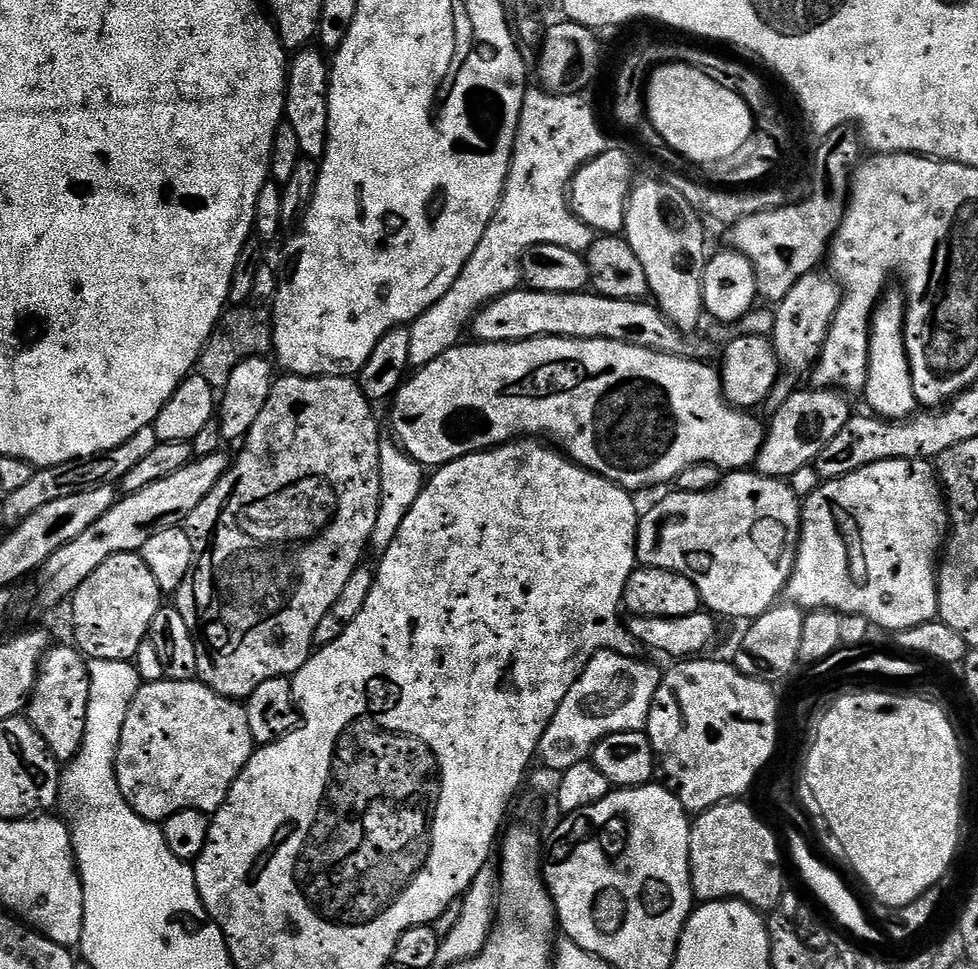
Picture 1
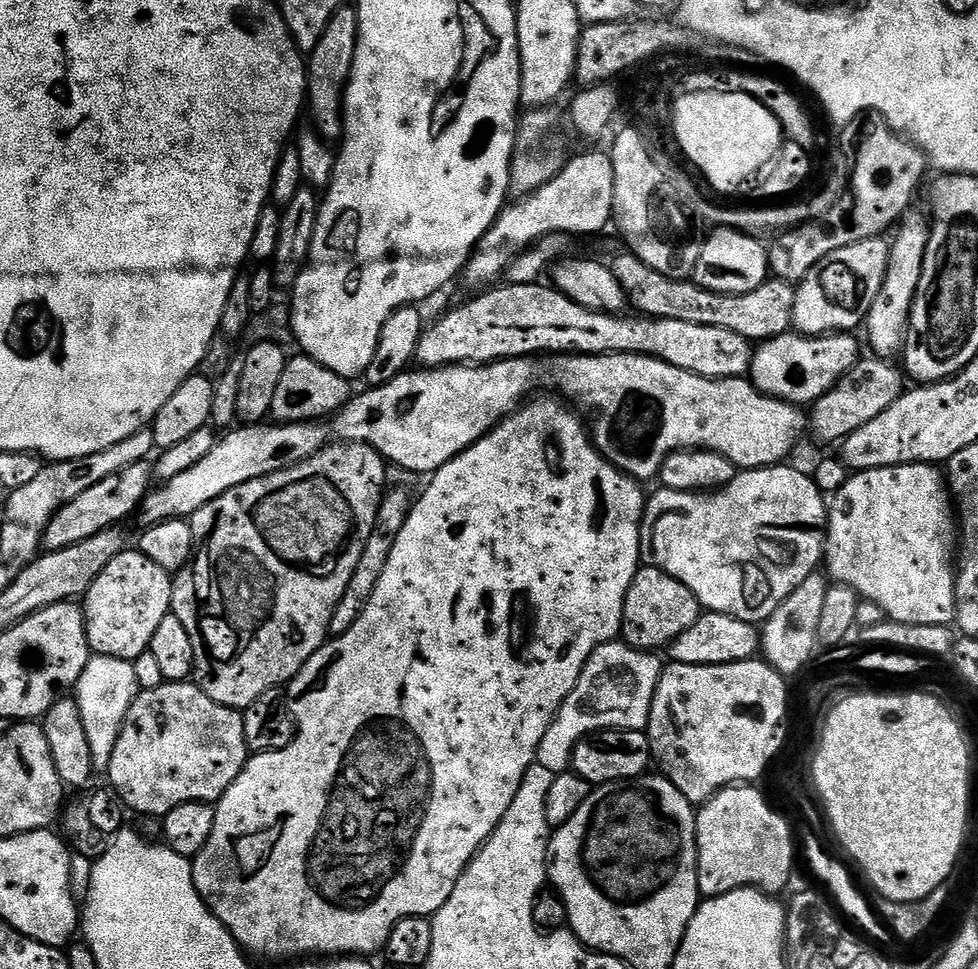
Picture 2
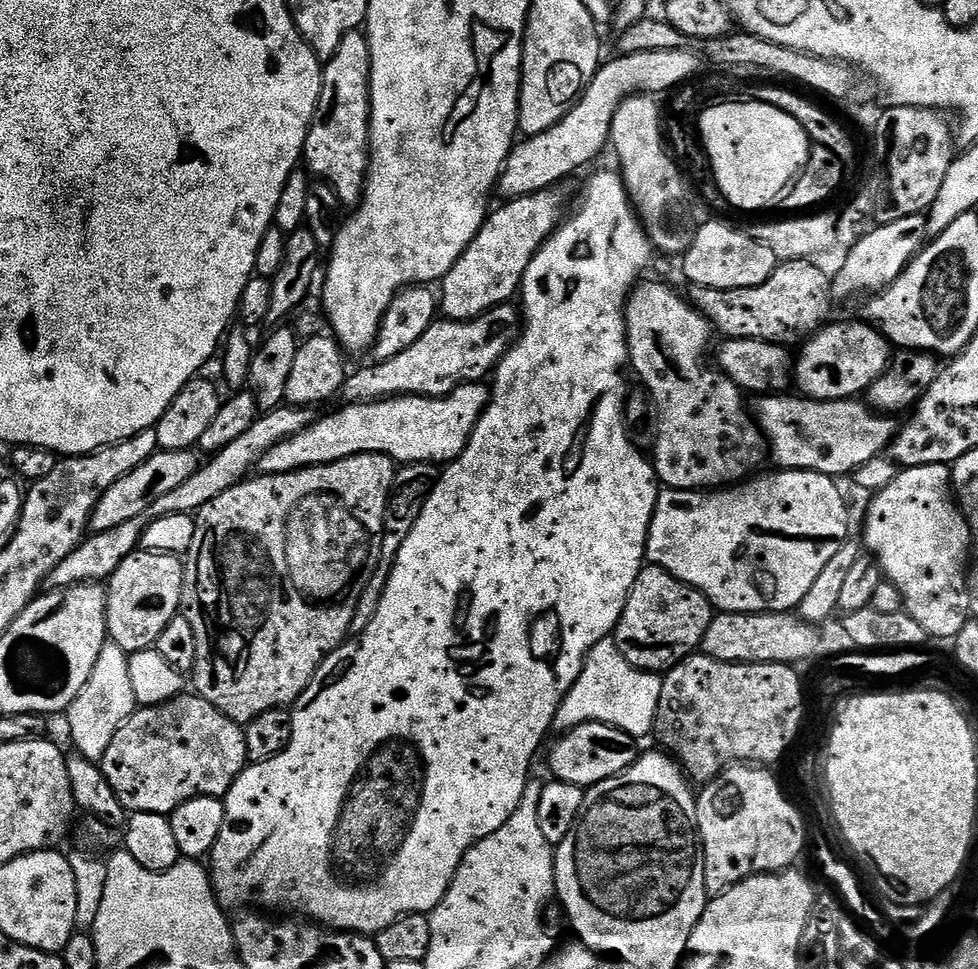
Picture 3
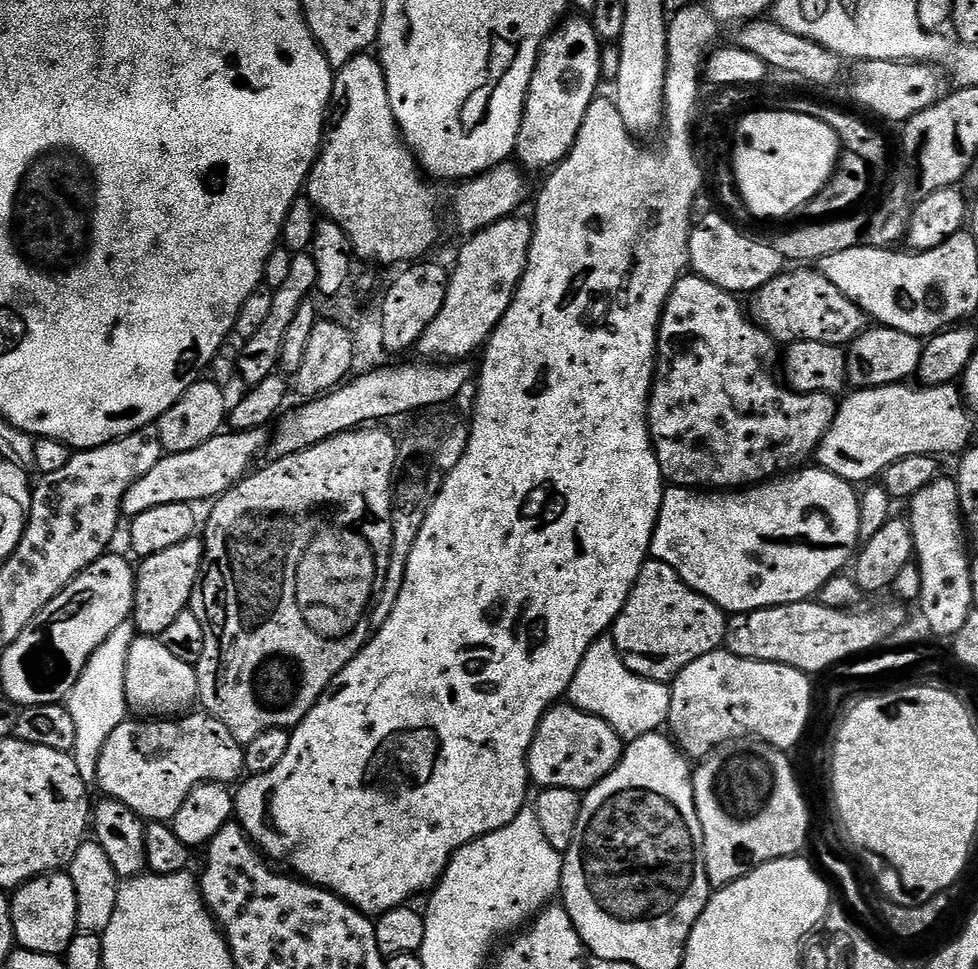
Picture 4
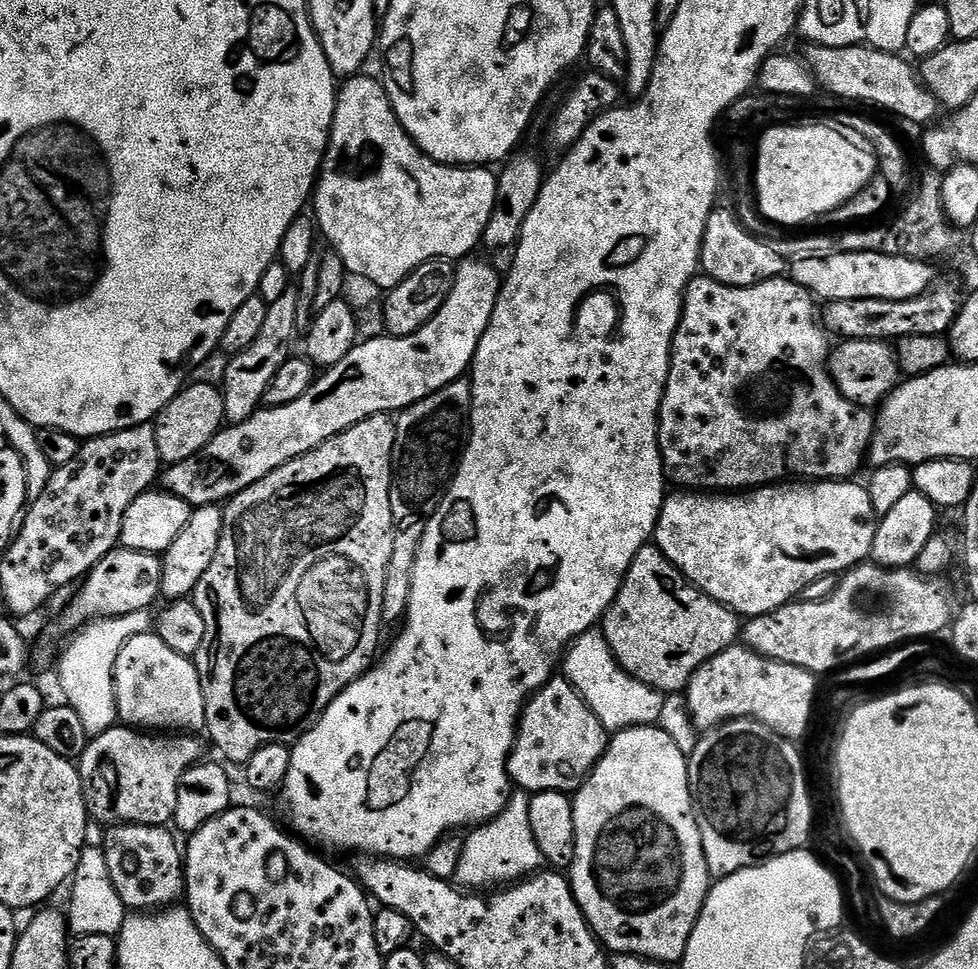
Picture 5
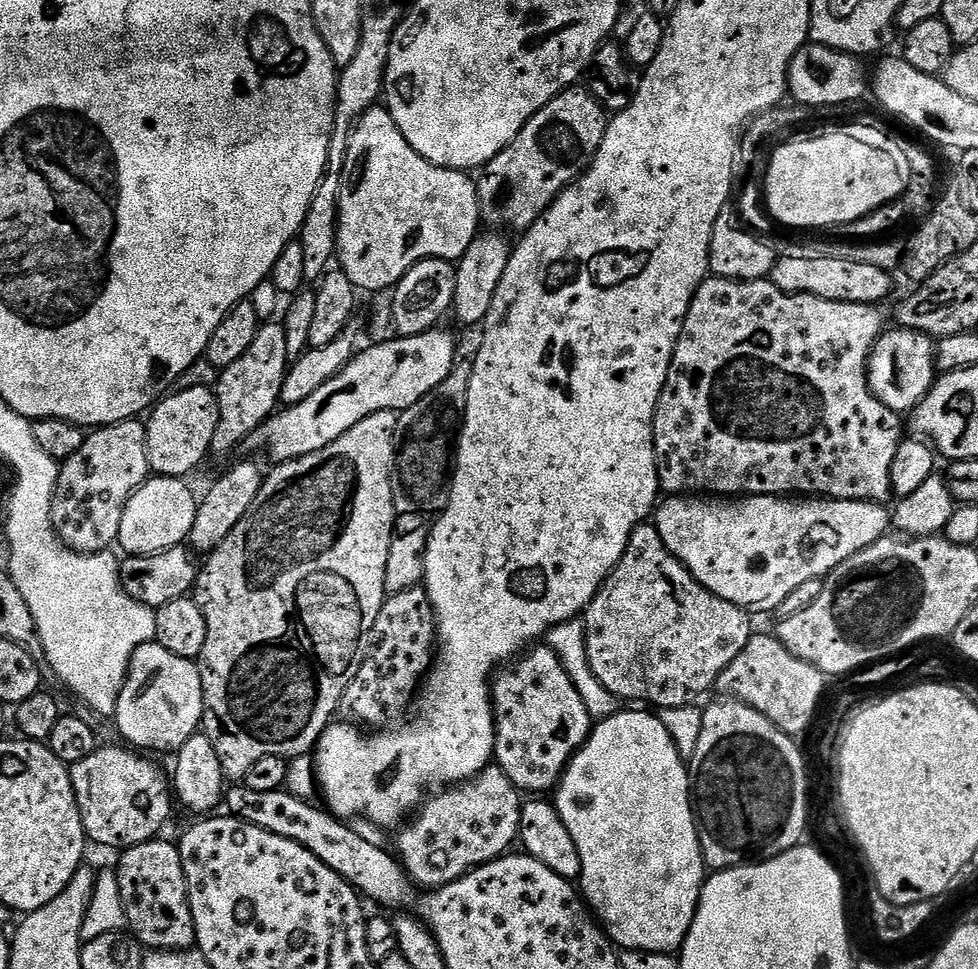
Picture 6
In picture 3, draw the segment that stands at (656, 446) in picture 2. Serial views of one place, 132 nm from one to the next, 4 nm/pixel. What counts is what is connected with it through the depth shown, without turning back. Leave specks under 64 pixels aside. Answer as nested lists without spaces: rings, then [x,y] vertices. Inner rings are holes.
[[[477,382],[463,384],[448,396],[389,396],[386,400],[368,400],[364,404],[345,403],[337,412],[321,420],[313,419],[306,430],[270,446],[258,468],[280,476],[283,472],[319,470],[326,464],[362,454],[388,456],[400,466],[428,464],[431,460],[444,466],[460,457],[489,399],[489,389]],[[764,394],[759,397],[754,408],[754,420],[770,449],[770,456],[777,460],[784,470],[797,472],[817,472],[823,476],[841,478],[851,477],[857,468],[870,462],[885,451],[886,445],[896,435],[898,428],[891,424],[889,417],[877,414],[867,403],[859,399],[850,400],[809,400],[803,395]]]

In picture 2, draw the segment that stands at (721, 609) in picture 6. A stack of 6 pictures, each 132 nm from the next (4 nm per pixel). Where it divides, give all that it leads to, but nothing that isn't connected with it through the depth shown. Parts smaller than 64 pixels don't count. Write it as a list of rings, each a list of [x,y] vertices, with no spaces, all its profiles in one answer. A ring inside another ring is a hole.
[[[655,566],[641,567],[632,579],[632,585],[628,587],[628,593],[624,599],[623,643],[627,644],[629,648],[638,648],[641,652],[660,650],[656,648],[667,649],[674,642],[674,638],[678,638],[678,634],[686,634],[686,630],[690,630],[690,626],[694,626],[694,622],[701,615],[702,609],[696,600],[696,595],[686,586],[682,586],[678,578],[666,574]]]

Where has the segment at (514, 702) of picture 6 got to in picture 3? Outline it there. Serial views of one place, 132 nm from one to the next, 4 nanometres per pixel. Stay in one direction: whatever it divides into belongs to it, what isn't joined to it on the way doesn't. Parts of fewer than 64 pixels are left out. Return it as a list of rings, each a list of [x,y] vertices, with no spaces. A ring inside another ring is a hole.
[[[583,724],[563,733],[559,739],[548,756],[548,764],[553,772],[551,775],[585,790],[606,778],[622,774],[636,761],[638,755],[634,737],[617,728],[611,728],[609,724]]]

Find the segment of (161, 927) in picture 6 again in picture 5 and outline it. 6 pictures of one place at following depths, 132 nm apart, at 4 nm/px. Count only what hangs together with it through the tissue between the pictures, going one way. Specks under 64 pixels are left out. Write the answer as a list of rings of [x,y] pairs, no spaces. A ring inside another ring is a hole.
[[[114,824],[102,841],[110,882],[118,890],[125,909],[136,914],[152,914],[175,905],[185,895],[184,856],[176,845],[177,837],[167,827],[158,824]]]

